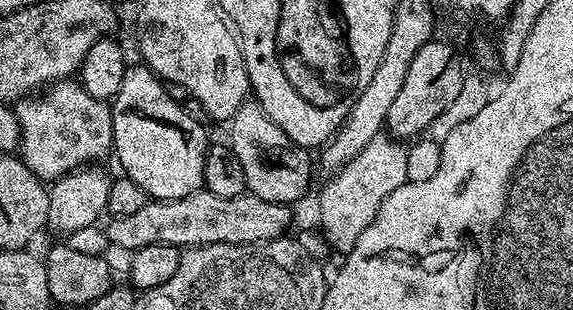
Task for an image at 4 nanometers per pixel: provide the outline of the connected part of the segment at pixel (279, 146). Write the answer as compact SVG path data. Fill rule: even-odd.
M246 101L242 105L238 105L238 113L234 113L234 117L227 127L228 139L226 139L226 143L231 147L234 157L238 157L238 162L242 165L242 173L246 173L247 190L271 203L296 205L296 202L307 193L308 186L312 183L313 156L311 159L308 156L311 154L305 148L290 141L290 137L286 137L286 133L282 133L282 129L278 129L278 125L274 125L274 121L270 121L266 109L262 109L262 105L258 102Z

